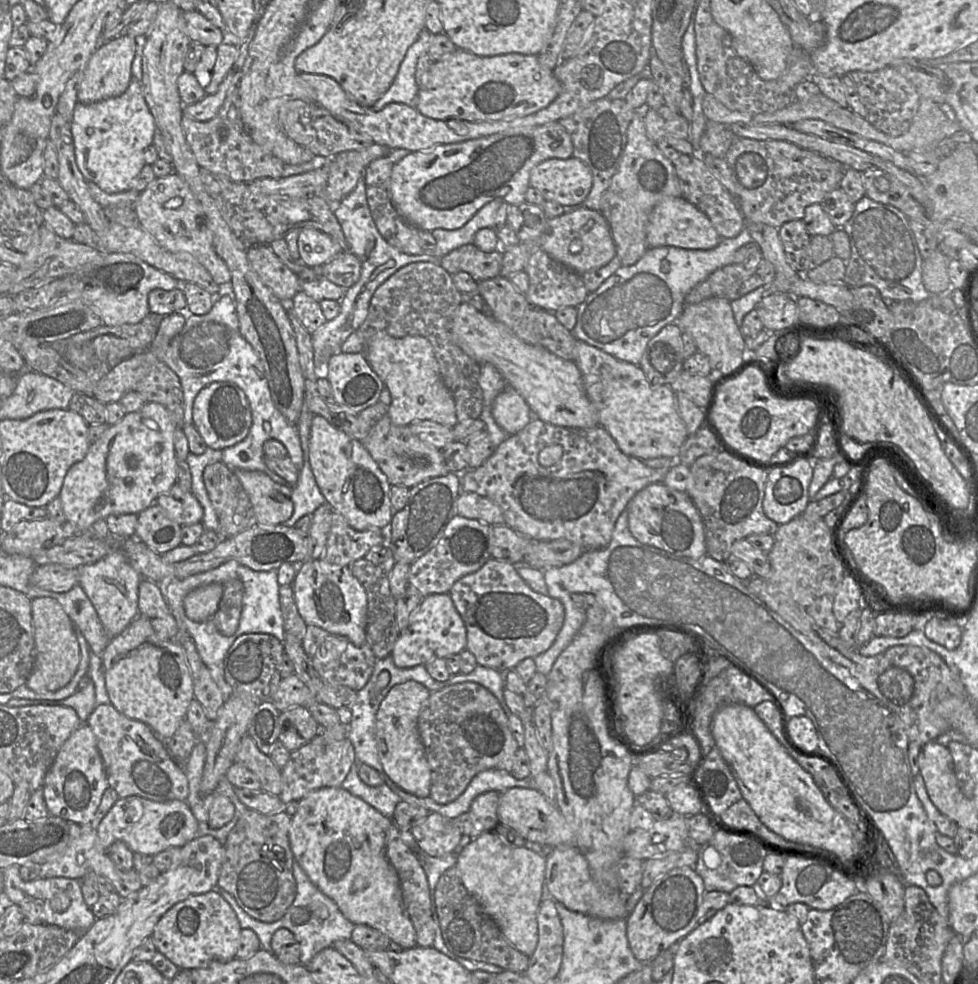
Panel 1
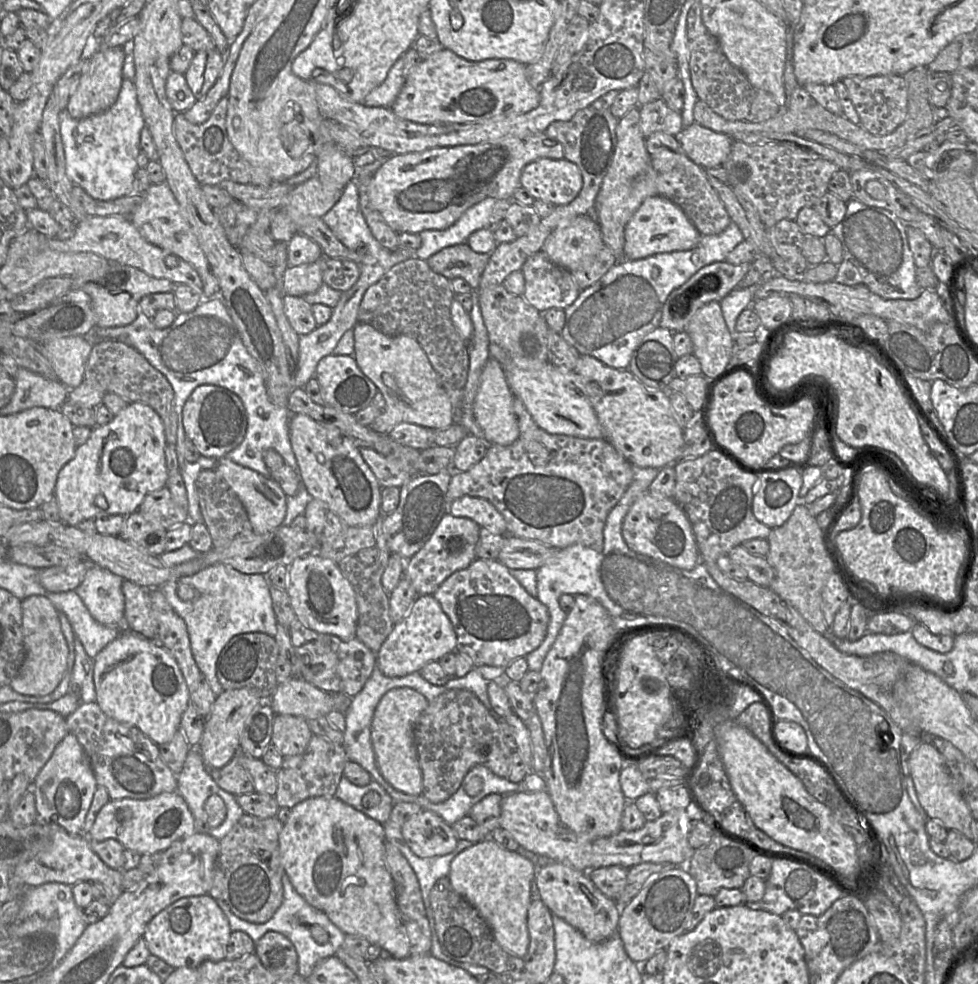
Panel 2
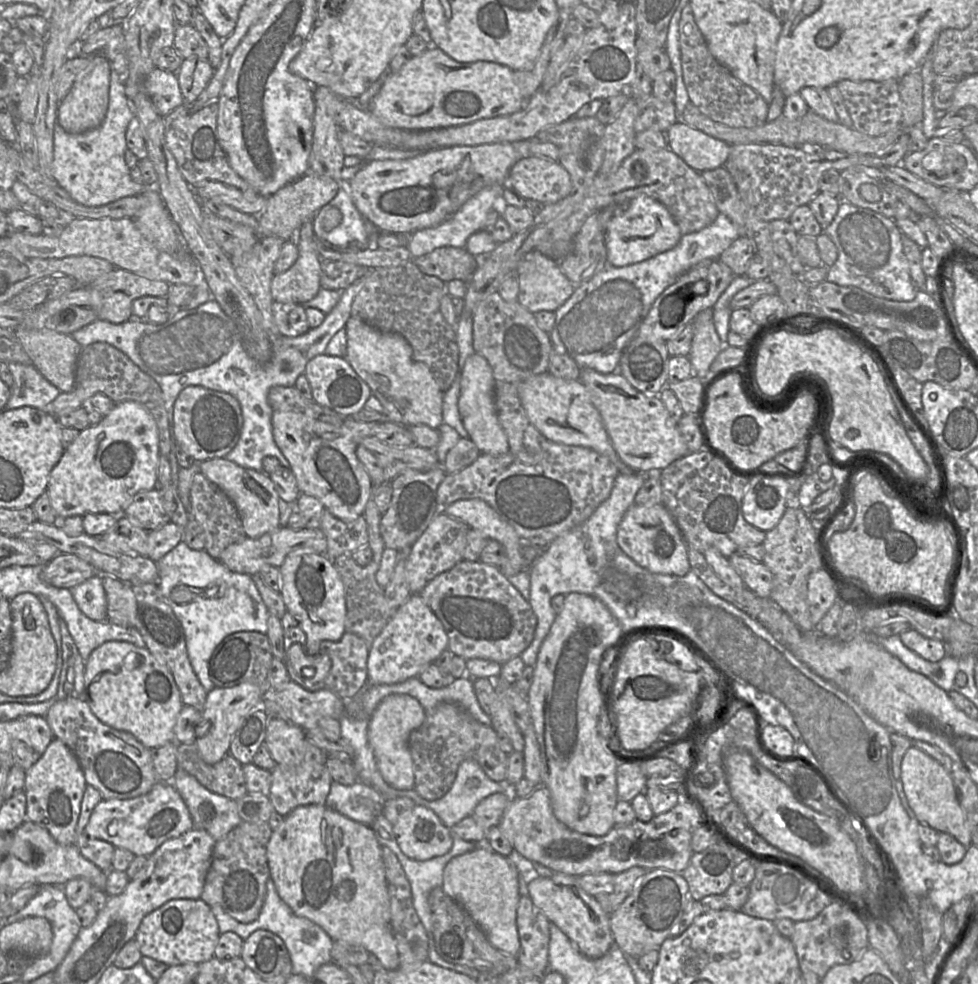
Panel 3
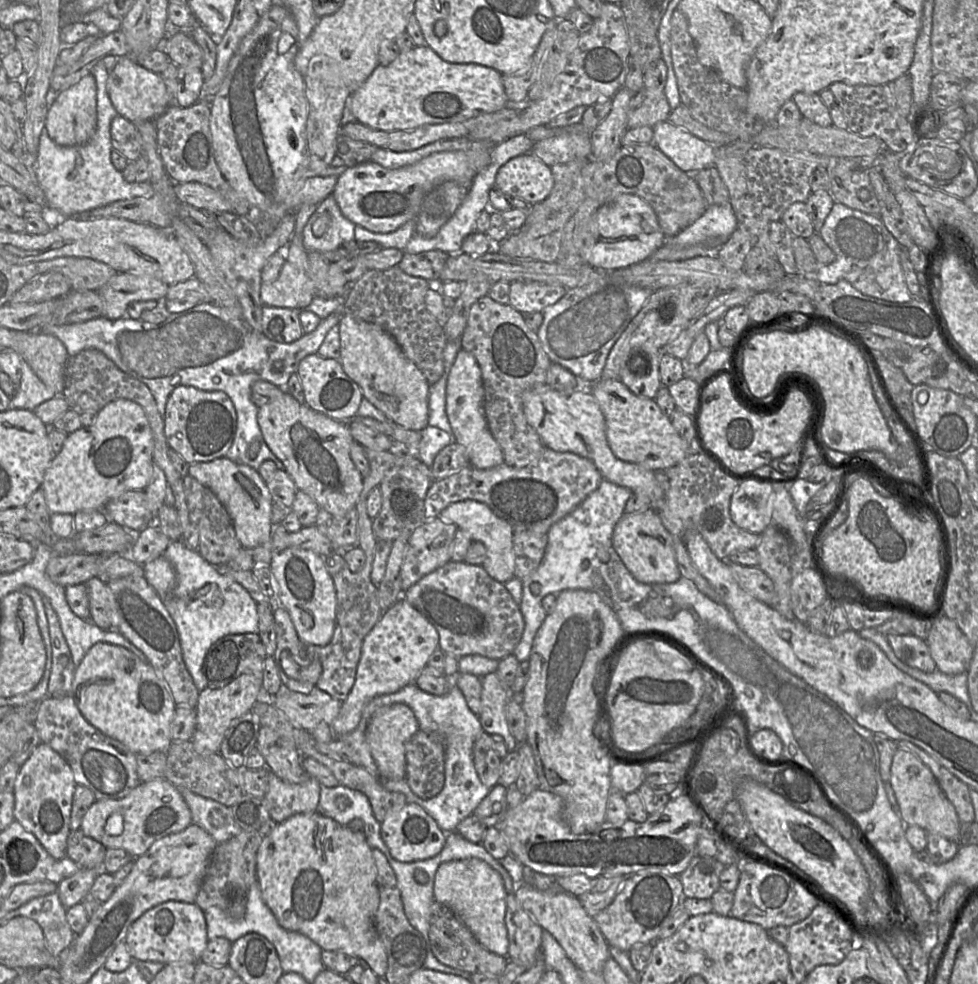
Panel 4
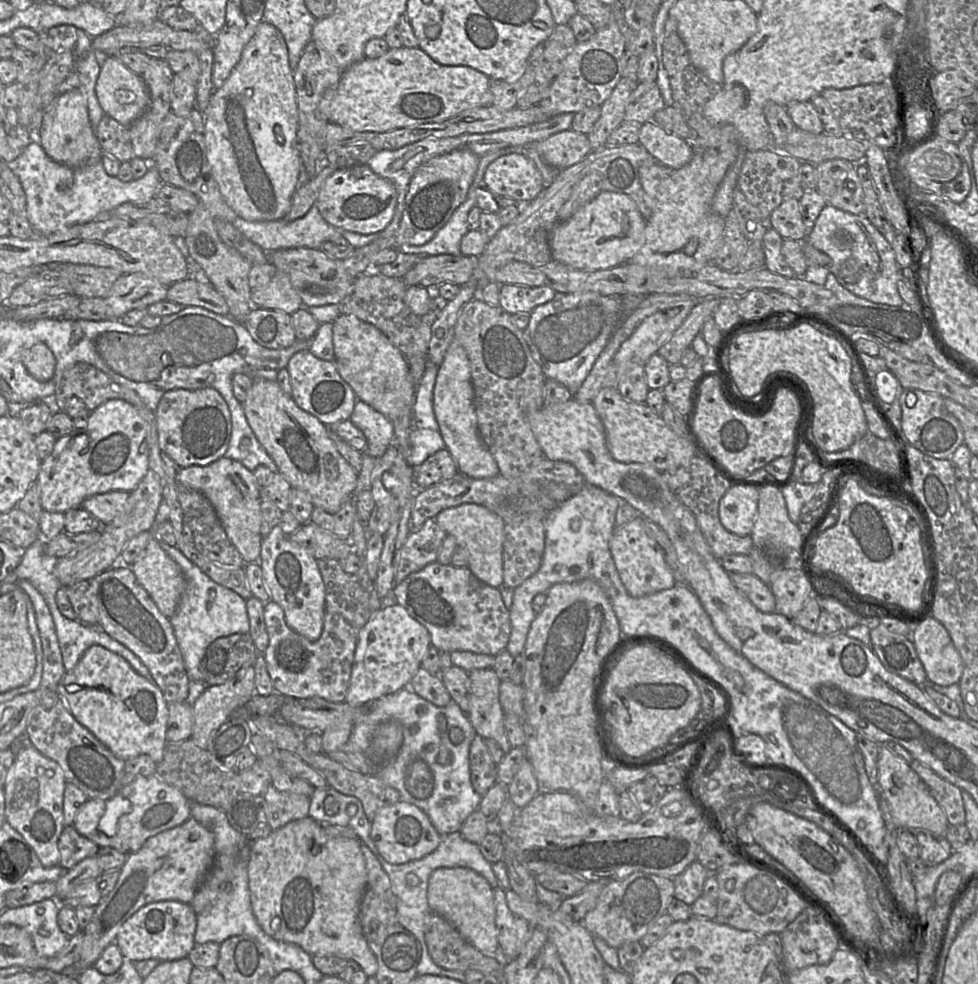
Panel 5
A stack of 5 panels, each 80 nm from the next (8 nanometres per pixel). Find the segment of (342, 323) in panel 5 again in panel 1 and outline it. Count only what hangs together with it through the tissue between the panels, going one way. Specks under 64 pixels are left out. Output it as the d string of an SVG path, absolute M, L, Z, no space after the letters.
M375 331L366 342L364 354L391 395L387 416L396 426L433 421L453 428L458 423L455 401L443 382L432 344L420 336L394 338Z

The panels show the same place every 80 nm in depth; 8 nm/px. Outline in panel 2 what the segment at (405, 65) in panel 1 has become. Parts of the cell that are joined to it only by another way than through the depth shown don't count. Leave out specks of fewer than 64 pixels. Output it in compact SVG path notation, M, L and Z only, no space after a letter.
M401 55L389 70L384 82L367 95L362 104L367 107L391 107L405 83L406 76L404 56Z

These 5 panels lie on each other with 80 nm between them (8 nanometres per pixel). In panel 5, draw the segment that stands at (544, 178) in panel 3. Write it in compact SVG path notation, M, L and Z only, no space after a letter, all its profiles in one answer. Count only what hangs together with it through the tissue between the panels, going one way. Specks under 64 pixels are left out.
M511 152L491 162L483 177L483 187L495 197L528 203L545 188L542 175L522 152Z

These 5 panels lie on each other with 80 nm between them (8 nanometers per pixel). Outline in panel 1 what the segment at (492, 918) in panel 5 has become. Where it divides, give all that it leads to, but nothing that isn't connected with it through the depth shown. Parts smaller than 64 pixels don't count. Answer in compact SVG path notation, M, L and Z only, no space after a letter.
M484 831L465 846L455 867L466 889L499 925L507 940L531 956L538 944L537 916L545 888L546 858L526 848L507 843L494 831Z

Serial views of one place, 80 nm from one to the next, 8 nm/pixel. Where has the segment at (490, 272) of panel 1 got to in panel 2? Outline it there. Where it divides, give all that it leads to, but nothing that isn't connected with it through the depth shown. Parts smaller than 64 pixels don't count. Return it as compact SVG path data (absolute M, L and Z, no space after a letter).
M465 242L443 248L426 261L434 272L449 280L461 277L476 290L489 258L490 253L477 253Z

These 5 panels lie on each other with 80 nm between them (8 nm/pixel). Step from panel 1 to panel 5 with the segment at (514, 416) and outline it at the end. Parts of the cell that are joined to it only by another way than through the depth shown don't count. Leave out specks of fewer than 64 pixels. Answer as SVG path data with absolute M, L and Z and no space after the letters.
M455 340L449 345L438 368L433 389L433 410L445 448L454 459L458 472L475 479L491 478L499 474L495 459L478 433L469 359L465 349Z

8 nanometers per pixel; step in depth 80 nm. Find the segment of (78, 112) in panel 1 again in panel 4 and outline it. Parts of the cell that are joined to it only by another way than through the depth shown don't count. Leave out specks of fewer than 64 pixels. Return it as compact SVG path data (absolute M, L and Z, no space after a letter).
M100 60L91 69L90 74L94 76L97 86L97 125L91 139L83 145L60 146L51 140L45 129L40 136L32 169L44 192L49 219L80 216L117 200L151 197L154 194L150 181L128 183L122 172L113 166L110 127L118 114L106 91L109 71Z

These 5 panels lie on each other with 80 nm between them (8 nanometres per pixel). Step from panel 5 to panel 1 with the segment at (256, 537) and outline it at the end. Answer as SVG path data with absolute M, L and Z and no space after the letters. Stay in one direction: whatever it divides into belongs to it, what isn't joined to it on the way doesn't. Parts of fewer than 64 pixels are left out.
M231 470L249 496L257 524L283 524L292 516L294 511L291 498L293 487L278 484L260 471Z

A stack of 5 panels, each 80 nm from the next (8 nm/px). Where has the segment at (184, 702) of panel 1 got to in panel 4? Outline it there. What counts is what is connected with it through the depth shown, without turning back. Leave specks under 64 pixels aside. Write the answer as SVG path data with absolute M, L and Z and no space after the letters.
M104 642L93 645L75 669L68 695L74 699L79 711L92 726L121 742L132 753L167 753L172 743L171 723L176 703L162 676L158 676L147 661L141 660L128 649Z

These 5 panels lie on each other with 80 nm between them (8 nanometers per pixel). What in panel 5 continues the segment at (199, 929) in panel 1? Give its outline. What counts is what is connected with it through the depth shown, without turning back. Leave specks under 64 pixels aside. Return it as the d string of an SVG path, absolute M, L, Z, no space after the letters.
M162 900L147 904L137 910L121 927L115 944L125 959L131 962L155 959L158 961L177 960L188 957L196 946L194 936L197 913L189 903L177 900Z

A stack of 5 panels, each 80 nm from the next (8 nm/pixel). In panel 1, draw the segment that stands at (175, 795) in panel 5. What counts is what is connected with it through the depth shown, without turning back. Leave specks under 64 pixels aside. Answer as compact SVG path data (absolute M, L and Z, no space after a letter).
M140 796L120 798L96 829L100 845L106 851L114 842L124 842L132 852L154 856L164 850L181 847L198 836L198 822L186 801L155 802Z

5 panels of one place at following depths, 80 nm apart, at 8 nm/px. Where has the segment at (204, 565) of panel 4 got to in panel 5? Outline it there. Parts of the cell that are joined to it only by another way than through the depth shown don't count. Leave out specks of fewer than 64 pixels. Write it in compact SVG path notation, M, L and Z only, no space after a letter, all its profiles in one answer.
M159 541L159 544L180 566L186 580L185 590L175 613L170 617L170 621L189 679L189 693L186 703L192 705L199 695L207 687L210 687L203 682L201 671L201 661L208 646L221 637L249 633L250 623L246 600L233 590L214 582L198 566L186 558L177 546L169 546L162 541Z

